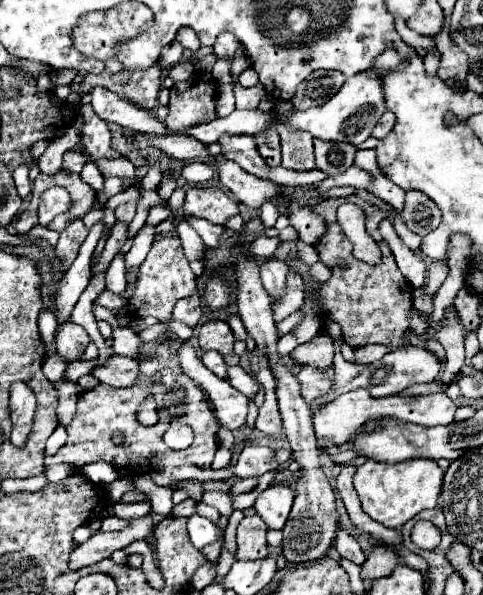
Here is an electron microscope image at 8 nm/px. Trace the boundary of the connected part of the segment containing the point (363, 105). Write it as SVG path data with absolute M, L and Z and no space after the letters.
M390 49L386 55L378 57L378 61L374 63L374 69L348 77L342 89L330 101L326 101L326 105L306 109L306 111L294 111L290 117L280 117L280 119L290 121L290 125L298 125L300 129L308 131L312 137L322 141L344 141L344 143L360 145L372 135L372 129L378 123L378 117L382 117L382 113L386 111L378 73L384 73L388 69L398 69L398 65L402 65L402 59Z

